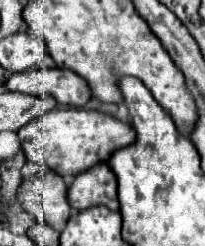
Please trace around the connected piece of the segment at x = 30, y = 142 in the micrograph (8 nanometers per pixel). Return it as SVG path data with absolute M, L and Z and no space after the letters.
M56 108L34 118L24 128L20 128L18 138L26 154L26 160L46 166L48 170L54 170L60 176L66 176L66 174L76 176L78 172L92 168L94 164L108 162L108 158L116 150L134 144L136 132L132 126L120 122L118 118L96 112L96 110Z

